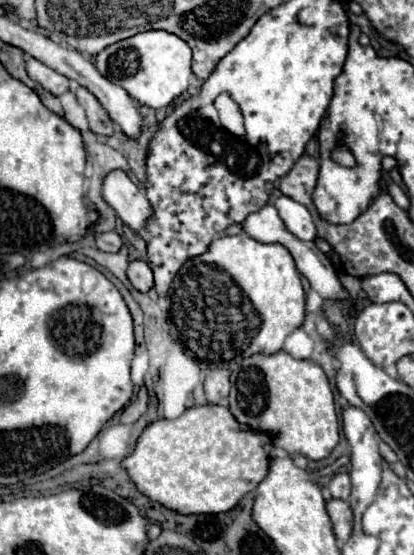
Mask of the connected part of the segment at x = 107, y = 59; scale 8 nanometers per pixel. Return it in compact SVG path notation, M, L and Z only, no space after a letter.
M149 30L135 34L127 40L107 46L95 58L97 70L107 80L125 88L139 104L157 110L173 106L185 94L185 90L189 88L189 80L193 76L191 62L191 48L183 40L179 40L179 36L163 30Z

